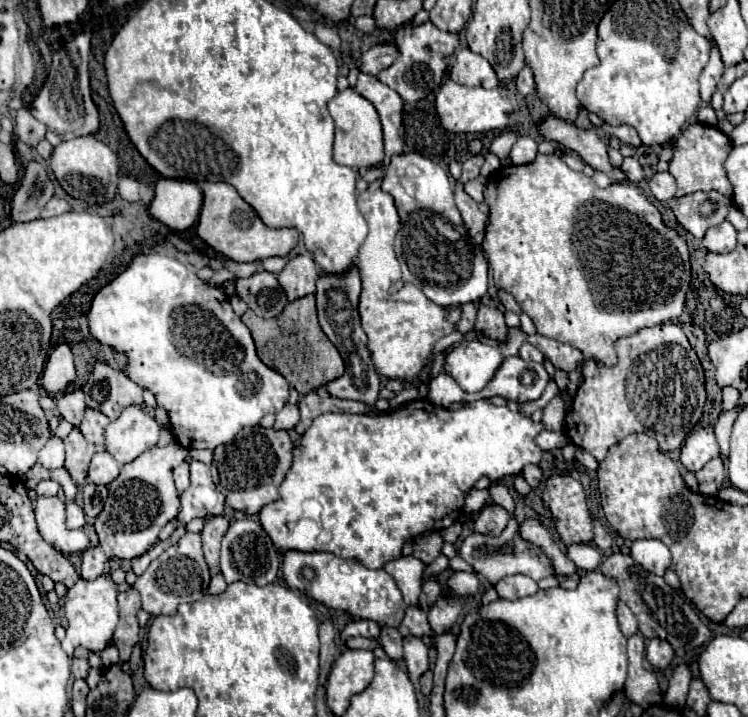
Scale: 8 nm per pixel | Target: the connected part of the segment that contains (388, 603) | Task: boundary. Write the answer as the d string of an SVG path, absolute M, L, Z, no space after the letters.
M288 550L282 562L282 574L290 588L322 602L334 610L346 610L352 616L374 620L380 626L400 626L406 606L402 592L386 570L370 570L356 560L342 560L328 552L298 552Z

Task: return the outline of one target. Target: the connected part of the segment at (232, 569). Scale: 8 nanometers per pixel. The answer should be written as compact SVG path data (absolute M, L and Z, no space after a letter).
M236 520L230 524L228 532L222 538L222 550L220 550L220 568L222 568L222 574L228 584L242 580L242 582L266 586L276 580L278 566L280 566L280 552L272 544L270 536L262 530L260 522Z

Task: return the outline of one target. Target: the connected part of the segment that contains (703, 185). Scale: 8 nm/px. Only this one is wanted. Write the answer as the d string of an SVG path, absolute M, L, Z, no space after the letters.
M694 122L686 130L682 130L680 138L674 140L674 158L670 160L670 174L676 178L678 190L676 196L686 196L696 191L716 190L724 196L730 196L732 188L726 180L726 172L722 168L732 144L726 134L722 134L718 128Z

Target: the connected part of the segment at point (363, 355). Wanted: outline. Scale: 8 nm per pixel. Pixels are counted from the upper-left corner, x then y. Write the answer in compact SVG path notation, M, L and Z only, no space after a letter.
M350 268L344 276L330 276L322 274L316 282L316 302L318 302L318 318L322 332L330 338L330 342L338 348L346 372L328 384L328 392L336 398L348 398L348 400L358 400L364 402L366 406L374 406L378 400L378 390L380 390L380 378L374 370L374 364L370 360L368 352L368 338L360 326L360 316L358 316L358 296L360 296L360 274L358 268Z

